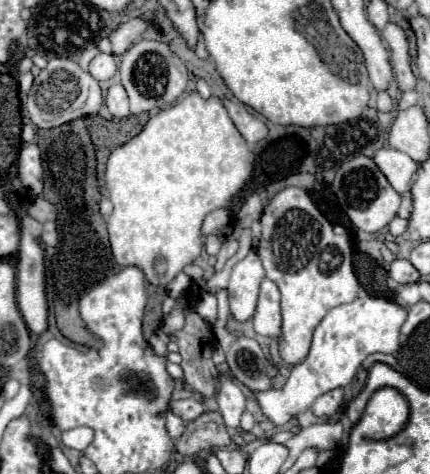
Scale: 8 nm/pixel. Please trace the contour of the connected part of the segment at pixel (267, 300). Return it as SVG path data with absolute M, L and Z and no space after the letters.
M269 279L261 281L259 303L253 315L253 325L259 335L277 337L281 333L281 311L279 311L279 289Z

